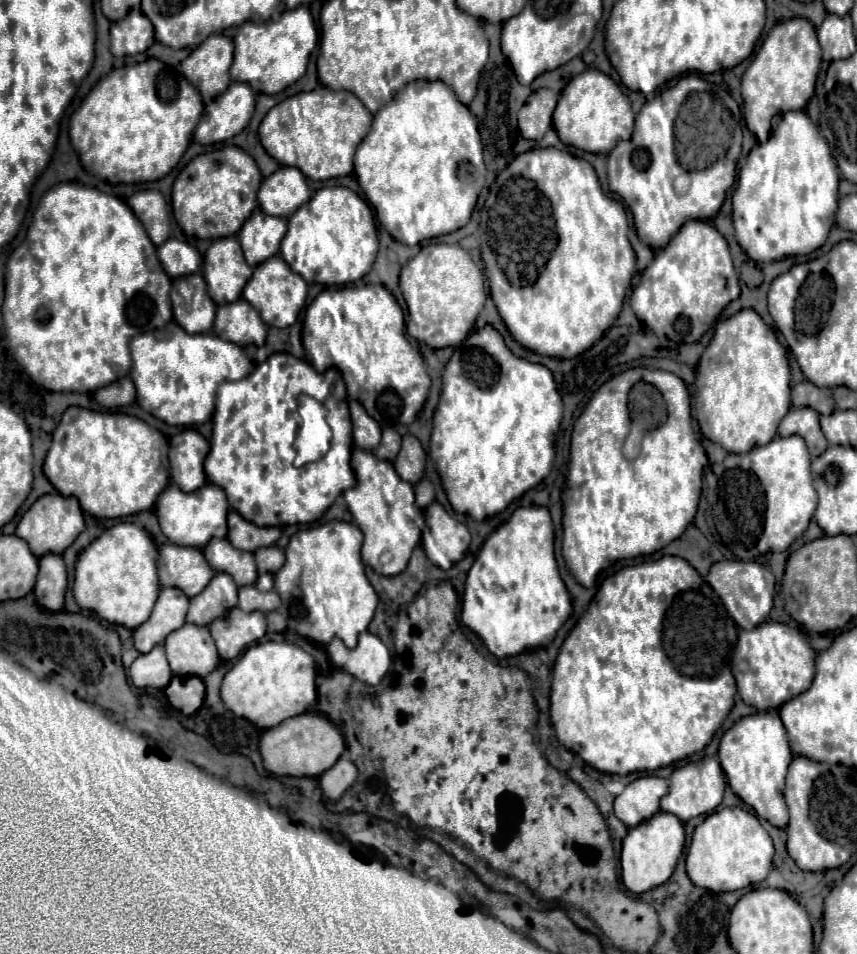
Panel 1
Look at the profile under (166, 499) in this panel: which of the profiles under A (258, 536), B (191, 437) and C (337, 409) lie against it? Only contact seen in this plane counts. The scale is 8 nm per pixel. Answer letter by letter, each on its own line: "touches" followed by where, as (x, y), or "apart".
A: touches (227, 523)
B: touches (187, 491)
C: touches (223, 490)

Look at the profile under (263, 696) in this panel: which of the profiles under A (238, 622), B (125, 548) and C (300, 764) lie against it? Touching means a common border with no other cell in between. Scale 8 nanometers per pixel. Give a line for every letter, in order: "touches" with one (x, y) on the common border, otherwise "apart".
A: touches (245, 649)
B: apart
C: touches (286, 719)

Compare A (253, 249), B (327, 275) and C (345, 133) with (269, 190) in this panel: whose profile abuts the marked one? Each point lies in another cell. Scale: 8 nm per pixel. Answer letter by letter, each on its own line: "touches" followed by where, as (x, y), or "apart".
A: touches (271, 215)
B: touches (300, 206)
C: touches (298, 169)

